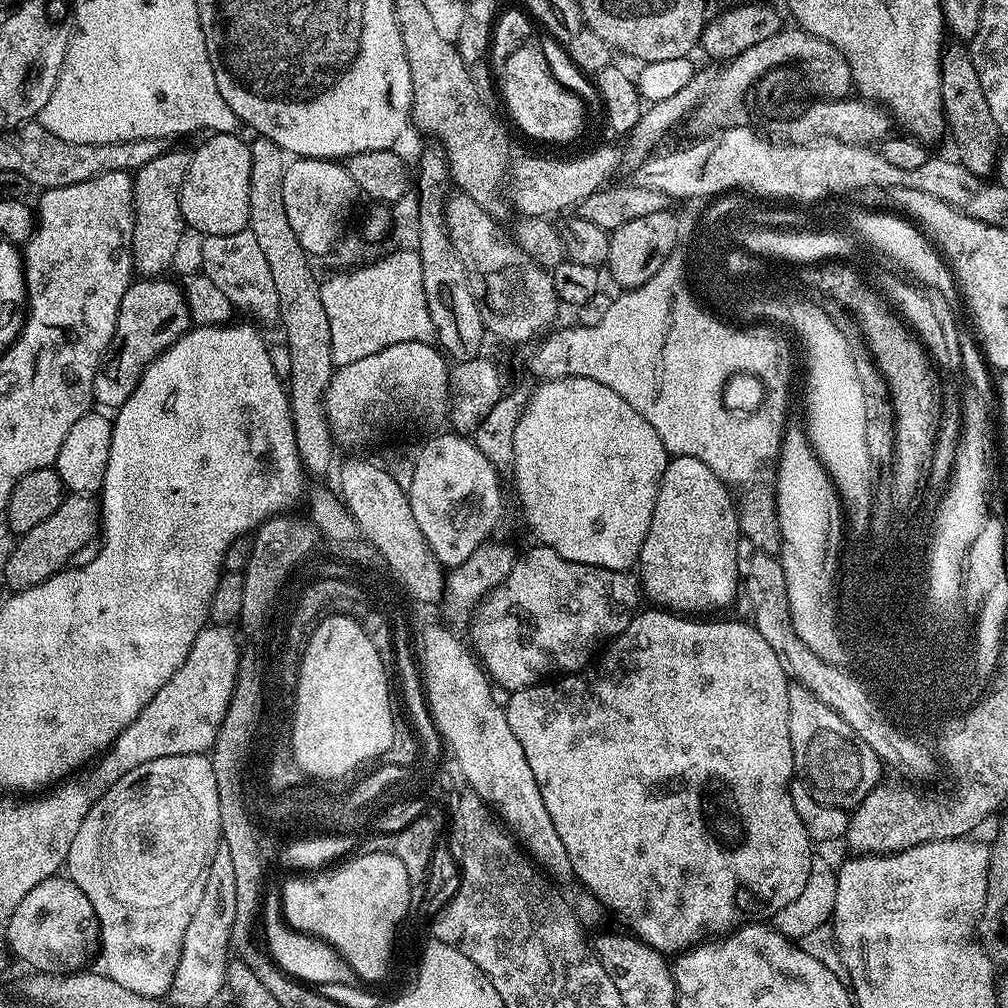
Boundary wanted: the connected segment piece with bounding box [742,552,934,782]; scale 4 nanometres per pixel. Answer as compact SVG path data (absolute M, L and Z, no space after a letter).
M756 552L752 557L747 557L746 571L742 576L742 592L748 595L748 604L752 607L751 623L755 624L758 634L766 638L768 645L778 654L778 662L782 662L784 671L795 683L802 685L810 694L814 694L830 710L834 710L878 754L878 758L885 765L897 768L901 772L901 777L909 781L924 780L932 772L932 760L934 756L923 748L921 741L915 735L905 732L896 732L896 728L888 728L884 724L884 716L872 708L872 700L864 696L865 681L859 675L849 674L845 669L834 666L830 662L824 662L802 642L798 636L798 630L794 630L794 622L790 614L790 598L786 594L786 574L784 567L780 564L779 559L774 556L768 556L764 552Z

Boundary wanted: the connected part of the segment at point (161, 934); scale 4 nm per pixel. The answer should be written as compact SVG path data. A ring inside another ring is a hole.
M182 754L174 758L158 758L154 762L146 762L138 766L138 770L134 770L131 776L123 776L117 784L105 790L103 798L86 814L82 826L78 826L78 834L74 834L74 842L70 842L70 854L66 861L66 876L86 894L96 911L100 926L98 960L104 963L102 971L105 976L114 978L114 982L126 986L126 990L134 990L134 994L142 994L143 997L160 1000L167 995L182 950L183 929L189 925L191 915L201 901L206 878L209 877L210 862L214 859L219 840L218 786L214 782L212 761L207 755Z

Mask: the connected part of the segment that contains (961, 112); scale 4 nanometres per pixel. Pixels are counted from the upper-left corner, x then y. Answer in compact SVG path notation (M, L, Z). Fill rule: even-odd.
M962 44L947 45L941 53L939 90L945 125L956 148L955 155L960 164L975 176L986 178L994 171L999 156L1000 135L994 116L987 105L985 92L974 69L971 53Z

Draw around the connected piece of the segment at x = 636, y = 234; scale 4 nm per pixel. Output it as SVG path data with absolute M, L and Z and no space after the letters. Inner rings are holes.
M665 210L658 214L645 214L642 218L633 218L626 222L626 226L618 226L611 232L608 237L610 250L606 271L612 275L617 289L627 290L642 286L650 282L650 278L654 278L658 270L662 270L666 258L670 257L674 244L678 241L679 222L678 216L675 216L672 210Z

